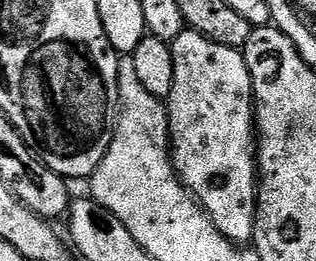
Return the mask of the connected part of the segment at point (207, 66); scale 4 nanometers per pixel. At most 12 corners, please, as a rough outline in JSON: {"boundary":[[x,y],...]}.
{"boundary":[[170,48],[174,172],[228,241],[258,208],[246,56]]}

